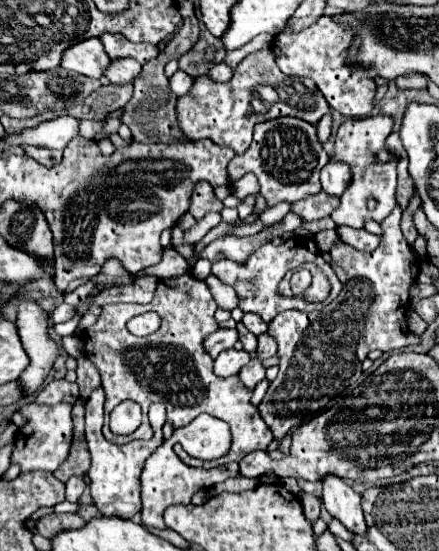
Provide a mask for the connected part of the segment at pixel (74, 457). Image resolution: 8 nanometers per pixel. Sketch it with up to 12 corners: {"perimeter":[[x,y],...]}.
{"perimeter":[[84,399],[72,407],[74,439],[68,459],[54,471],[66,483],[86,475],[90,455],[84,439]]}

